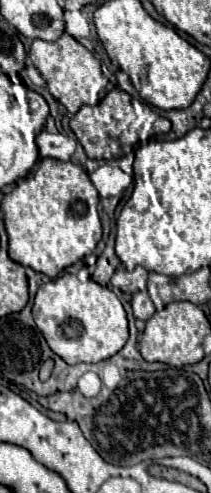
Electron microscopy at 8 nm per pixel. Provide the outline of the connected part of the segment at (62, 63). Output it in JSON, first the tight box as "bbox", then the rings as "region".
{"bbox":[29,34,107,114],"region":[[[63,34],[59,40],[55,42],[45,42],[45,40],[33,40],[31,50],[29,50],[29,58],[33,60],[35,68],[41,72],[41,76],[47,82],[47,90],[71,112],[75,114],[81,106],[95,106],[95,98],[97,102],[107,94],[105,86],[107,86],[107,78],[101,72],[99,62],[95,60],[95,56],[83,46],[79,44],[71,34]]]}

